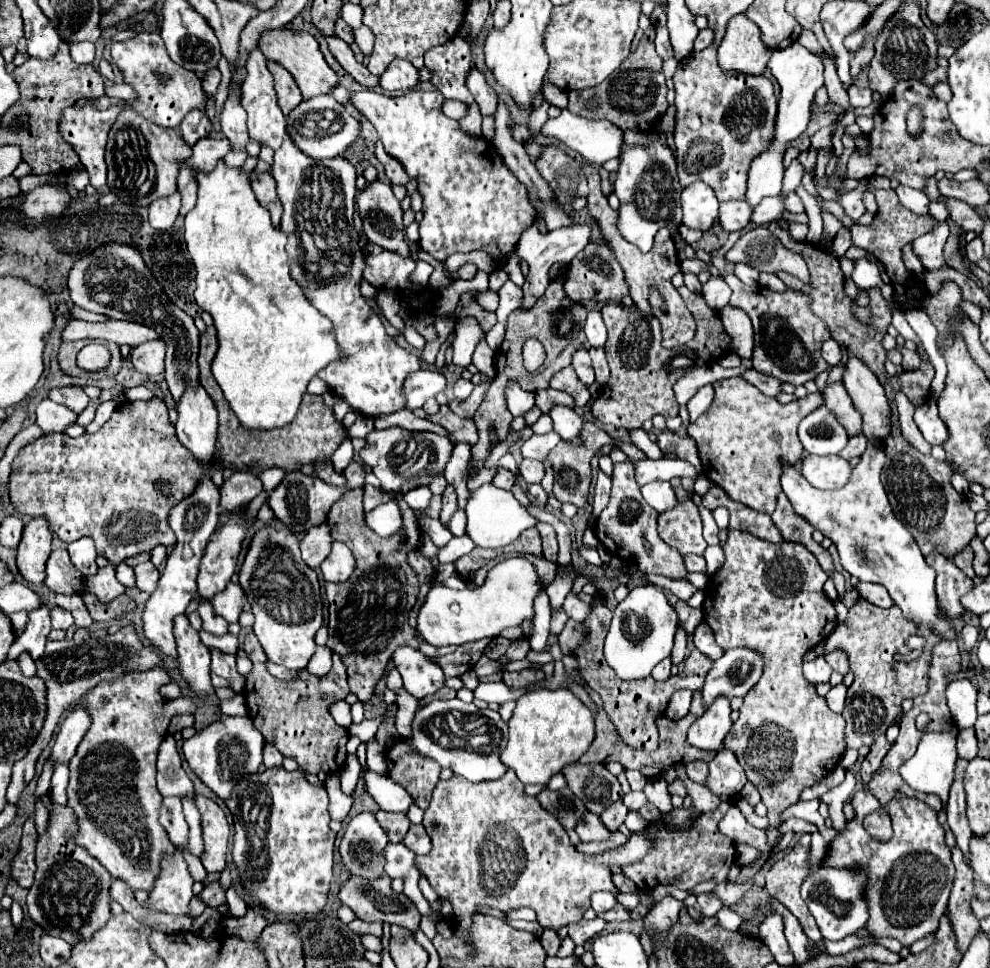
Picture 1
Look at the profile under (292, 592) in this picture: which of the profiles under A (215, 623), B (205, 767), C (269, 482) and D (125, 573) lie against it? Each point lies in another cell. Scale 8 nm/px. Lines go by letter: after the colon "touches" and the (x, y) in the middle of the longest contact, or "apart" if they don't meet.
A: apart
B: apart
C: apart
D: apart

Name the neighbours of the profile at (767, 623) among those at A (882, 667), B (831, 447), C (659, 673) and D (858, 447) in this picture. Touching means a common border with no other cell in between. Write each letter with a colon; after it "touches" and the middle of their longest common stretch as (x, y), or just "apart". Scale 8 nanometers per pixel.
A: touches (844, 729)
B: apart
C: apart
D: apart

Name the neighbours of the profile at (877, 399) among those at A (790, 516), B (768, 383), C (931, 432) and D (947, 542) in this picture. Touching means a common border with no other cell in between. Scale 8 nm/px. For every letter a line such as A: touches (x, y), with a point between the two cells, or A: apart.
A: apart
B: apart
C: apart
D: touches (890, 427)

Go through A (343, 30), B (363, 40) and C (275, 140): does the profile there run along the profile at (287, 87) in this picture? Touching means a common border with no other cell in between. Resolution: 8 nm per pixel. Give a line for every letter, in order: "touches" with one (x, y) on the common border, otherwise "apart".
A: apart
B: apart
C: touches (274, 89)

